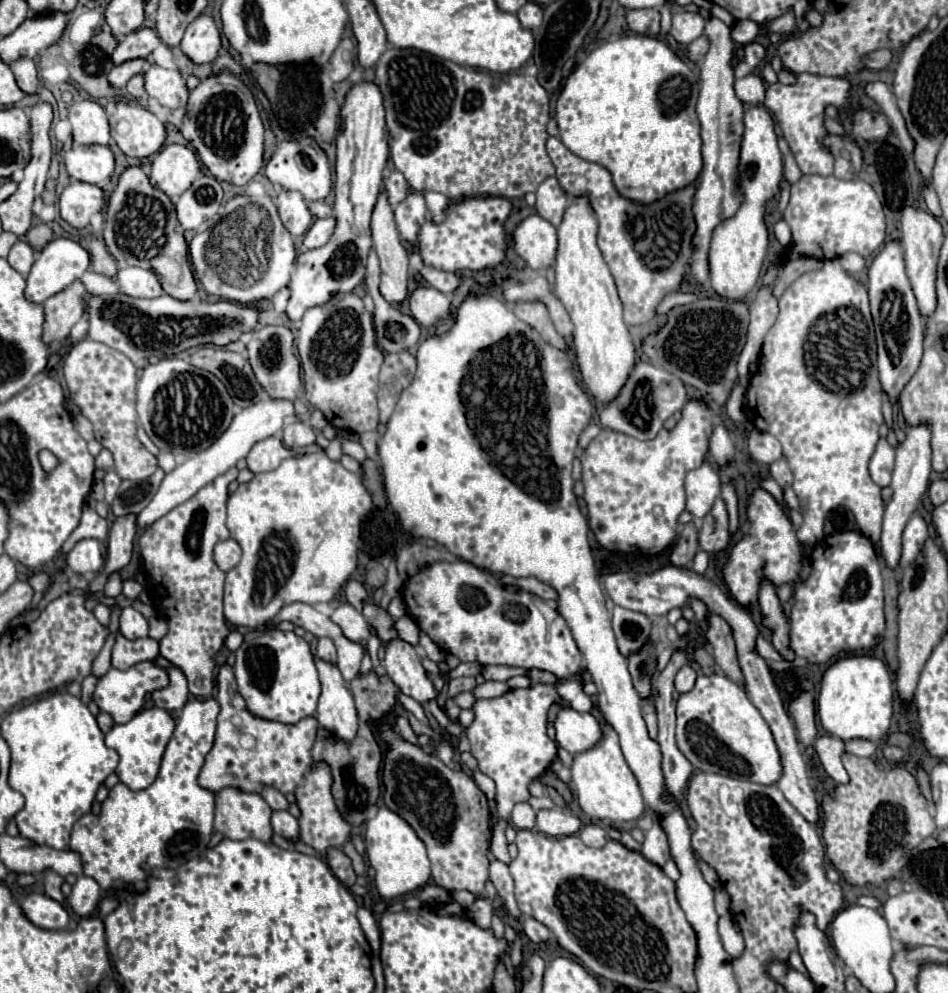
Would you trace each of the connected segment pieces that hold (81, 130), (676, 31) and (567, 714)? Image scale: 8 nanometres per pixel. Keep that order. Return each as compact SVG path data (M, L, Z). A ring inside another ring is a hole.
M83 99L71 105L69 121L73 125L75 143L83 145L107 145L109 143L109 125L105 109L93 101Z
M675 11L673 13L673 27L671 27L671 35L675 37L677 43L681 45L689 45L691 41L695 41L705 27L705 19L699 13L689 13L689 11Z
M563 707L557 713L553 727L555 727L557 747L569 751L571 755L587 751L603 735L601 723L591 713L579 713L573 711L571 707Z

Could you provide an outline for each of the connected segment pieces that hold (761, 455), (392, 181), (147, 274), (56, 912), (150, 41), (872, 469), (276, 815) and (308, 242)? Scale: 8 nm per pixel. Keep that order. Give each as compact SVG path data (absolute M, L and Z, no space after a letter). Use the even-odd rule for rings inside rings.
M753 429L749 433L749 453L757 463L763 463L763 465L771 465L773 461L783 457L781 443L771 433L765 433L759 429Z
M391 171L389 177L385 179L385 185L383 185L387 197L389 197L389 205L395 207L397 203L401 203L407 193L409 193L409 185L405 181L405 177L399 173L399 171Z
M125 267L119 271L117 283L121 287L121 293L129 297L141 297L141 299L153 299L163 295L163 287L153 271L141 269L141 267Z
M31 893L21 903L23 913L43 929L65 929L69 925L69 913L63 903L47 897L45 893Z
M141 27L133 35L125 35L119 39L119 45L113 53L115 65L127 61L127 59L137 59L137 57L147 57L151 51L155 51L161 45L161 37L157 35L155 29Z
M879 439L875 455L869 461L869 475L879 487L889 487L893 463L895 463L895 449L887 443L887 439Z
M273 811L271 815L271 827L277 835L285 837L285 839L297 839L299 837L299 825L297 819L293 815L289 815L287 811Z
M329 217L329 219L315 219L315 223L307 231L307 235L303 237L303 247L305 249L323 247L329 241L329 237L333 235L333 229L335 229L335 219L333 217Z

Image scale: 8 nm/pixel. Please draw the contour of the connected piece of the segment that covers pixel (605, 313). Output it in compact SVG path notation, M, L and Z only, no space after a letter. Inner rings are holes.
M571 199L563 223L557 227L559 247L555 259L555 295L565 305L575 331L573 345L581 379L597 407L607 407L625 387L635 367L635 343L623 321L623 307L613 275L597 247L597 219L587 199Z

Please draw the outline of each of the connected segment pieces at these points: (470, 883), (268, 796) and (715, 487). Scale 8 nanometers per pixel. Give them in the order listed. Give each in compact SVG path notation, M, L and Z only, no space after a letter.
M387 723L381 725L381 737L389 743L381 769L385 805L407 819L423 839L435 883L447 891L467 889L471 893L483 893L489 877L487 851L491 837L483 791L469 775L449 769L435 755L427 755L421 747L407 743Z
M263 787L259 795L269 803L271 809L287 809L287 799L283 797L281 791L277 791L273 787Z
M703 461L701 467L691 469L685 477L685 493L687 505L685 509L701 519L713 507L715 499L721 495L721 481L719 475L713 471L709 461Z

